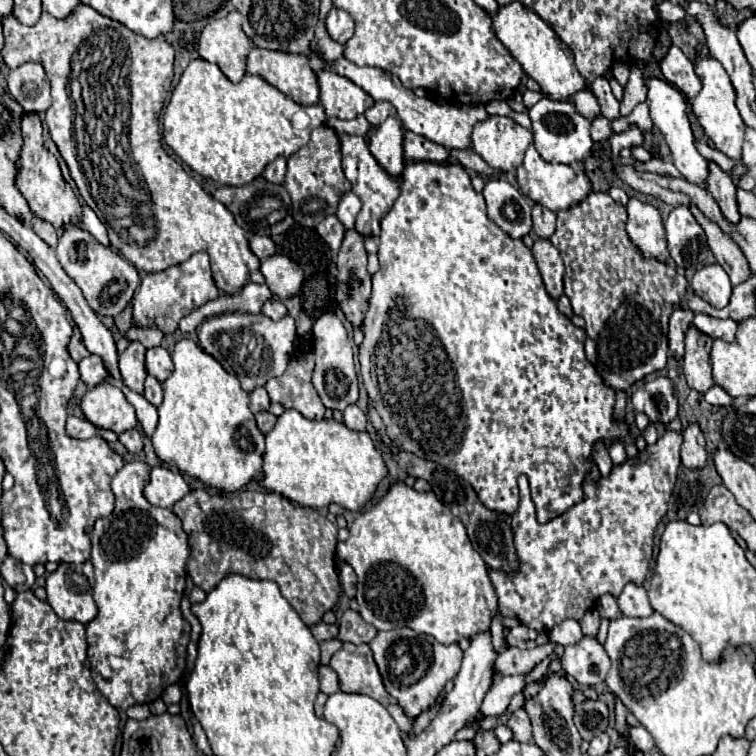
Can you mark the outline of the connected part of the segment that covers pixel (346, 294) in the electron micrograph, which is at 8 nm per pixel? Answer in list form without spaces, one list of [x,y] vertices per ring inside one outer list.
[[[348,230],[338,252],[336,302],[354,328],[362,328],[370,298],[370,274],[366,272],[364,238],[356,230]]]

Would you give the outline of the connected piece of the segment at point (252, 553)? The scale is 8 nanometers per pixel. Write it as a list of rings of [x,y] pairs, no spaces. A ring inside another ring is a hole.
[[[202,488],[188,492],[180,502],[172,506],[172,512],[182,520],[184,532],[190,536],[192,554],[188,562],[188,574],[194,580],[194,584],[204,592],[214,590],[230,574],[242,574],[246,578],[258,578],[258,580],[272,580],[278,584],[282,596],[292,604],[292,608],[298,612],[298,616],[306,626],[316,626],[318,622],[322,622],[324,612],[328,612],[336,604],[340,596],[340,580],[334,564],[338,528],[318,510],[298,506],[274,492],[244,490],[234,494],[210,494],[208,490]],[[248,506],[264,508],[266,520],[260,526],[238,526],[240,512]]]

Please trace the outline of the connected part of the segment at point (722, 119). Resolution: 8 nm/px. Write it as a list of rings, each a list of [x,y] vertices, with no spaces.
[[[698,52],[698,60],[696,60],[696,74],[702,80],[702,92],[692,102],[692,110],[694,110],[700,126],[704,128],[706,136],[714,142],[714,148],[724,152],[732,160],[740,160],[746,124],[736,108],[736,92],[730,82],[730,76],[726,74],[726,70],[722,68],[722,64],[718,60],[702,58],[700,52]]]

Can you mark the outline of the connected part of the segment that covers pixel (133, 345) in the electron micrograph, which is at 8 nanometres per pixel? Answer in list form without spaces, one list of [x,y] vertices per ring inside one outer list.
[[[130,342],[130,346],[120,354],[122,380],[130,390],[134,390],[138,394],[144,392],[144,378],[146,378],[144,352],[146,352],[146,348],[140,342]]]

